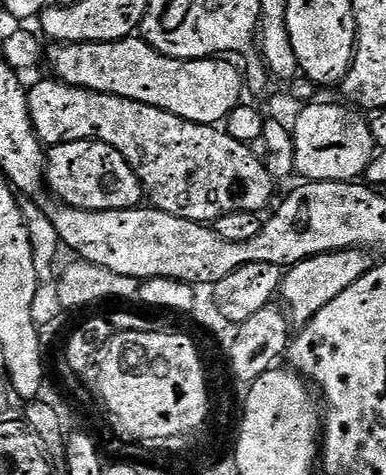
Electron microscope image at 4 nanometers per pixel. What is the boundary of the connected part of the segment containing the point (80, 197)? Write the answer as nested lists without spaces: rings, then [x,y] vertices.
[[[75,141],[51,146],[46,153],[46,184],[52,196],[65,205],[88,209],[92,213],[111,209],[135,209],[145,200],[144,188],[130,163],[126,163],[117,149],[101,141]]]

